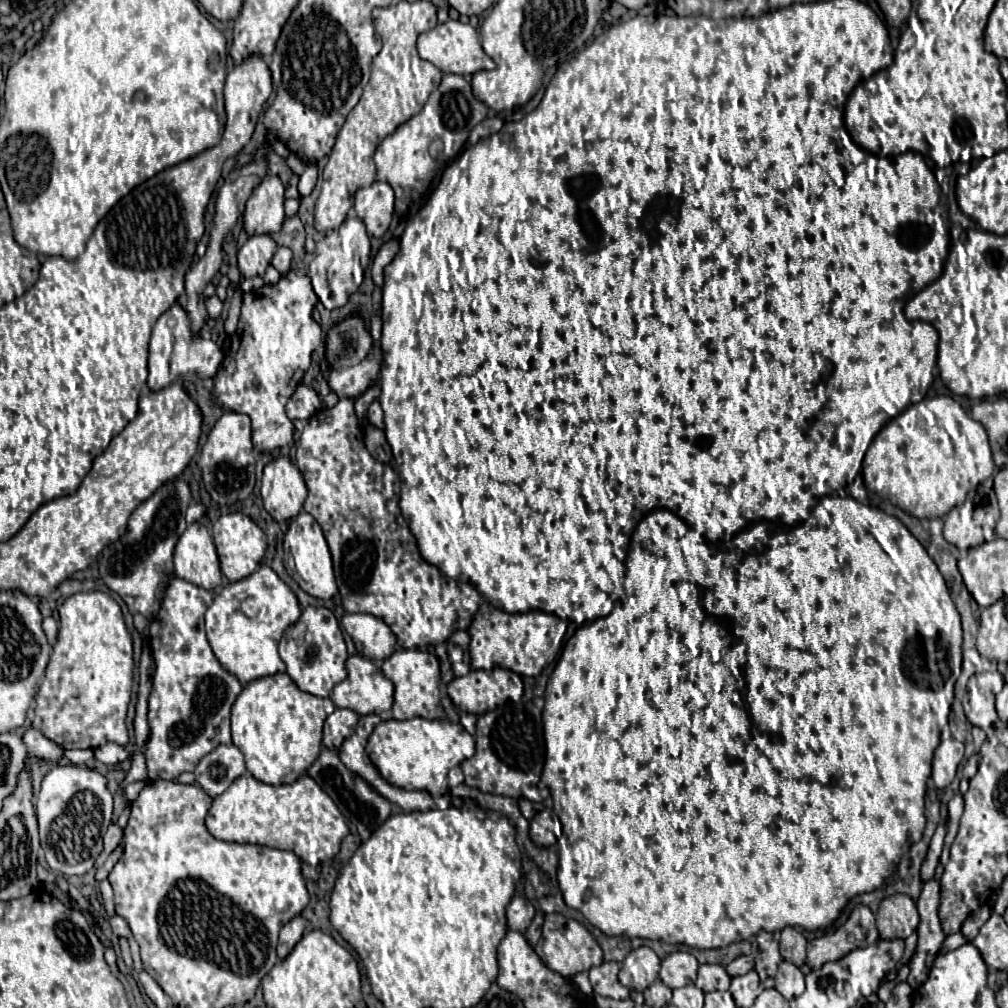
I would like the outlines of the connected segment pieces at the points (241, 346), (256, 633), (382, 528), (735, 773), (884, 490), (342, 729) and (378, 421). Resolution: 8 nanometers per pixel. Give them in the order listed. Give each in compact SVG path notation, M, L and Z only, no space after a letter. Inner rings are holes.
M294 270L274 286L246 292L238 330L230 338L230 348L214 378L214 402L222 410L250 416L252 439L258 447L266 444L267 453L293 441L294 424L286 416L284 406L308 370L312 352L324 342L320 326L312 318L316 302L318 296L312 290L310 278Z
M260 566L254 574L238 582L228 582L214 598L204 614L206 636L222 668L234 674L242 686L246 686L252 680L286 672L286 664L278 654L278 642L284 630L294 624L298 616L300 608L294 592L272 568Z
M342 398L334 408L320 410L318 414L314 414L314 418L308 420L296 444L296 466L308 488L304 510L316 518L326 536L334 560L342 606L346 612L366 612L382 618L394 632L396 642L402 648L436 646L442 644L456 630L468 628L480 604L478 590L470 584L446 578L436 566L430 566L420 556L416 548L416 538L410 532L398 506L400 478L392 470L392 466L374 460L366 450L352 400Z
M830 495L824 496L818 502L818 506L812 510L812 516L806 522L802 522L800 526L780 530L778 526L774 526L770 522L758 522L758 524L742 530L740 534L736 534L724 548L726 548L726 552L712 552L712 546L702 544L702 536L698 536L694 530L690 530L690 526L686 526L686 522L682 522L670 510L652 510L650 514L646 514L646 518L642 518L638 522L638 526L634 528L634 534L630 536L630 550L626 550L626 574L624 574L622 598L618 598L618 602L614 602L614 608L606 618L598 618L598 620L584 622L582 626L578 626L578 630L564 643L554 672L548 678L542 710L544 742L546 742L546 764L542 770L542 782L550 788L552 802L554 802L552 808L562 822L563 835L557 841L558 884L560 884L560 890L564 894L564 902L570 908L582 912L590 920L590 924L596 926L606 936L628 936L628 938L638 936L638 938L662 940L668 944L686 944L690 948L722 948L722 946L728 946L732 942L740 942L740 940L746 940L750 936L756 936L760 930L774 932L774 930L782 930L784 926L796 926L796 928L808 931L825 930L832 926L850 898L864 894L864 892L872 892L872 890L882 886L882 882L896 870L900 858L910 850L910 846L914 842L918 842L922 838L922 830L926 826L926 816L924 816L926 780L930 778L932 754L940 743L940 731L948 725L951 704L954 699L954 686L956 678L960 676L962 626L960 626L960 614L958 614L958 610L956 610L956 606L948 594L948 586L946 586L942 574L938 572L934 560L924 550L924 546L908 532L908 528L898 518L884 514L879 508L862 504L851 496L842 498L838 495ZM928 630L934 630L934 634L936 634L936 653L937 645L940 646L942 652L946 652L946 658L938 658L938 665L934 654L928 654L926 638L922 636ZM938 668L940 668L940 674L944 678L944 689L941 691L920 688L908 679L908 674L916 674L916 672L920 674L920 672L928 672L928 670L938 672ZM828 826L832 826L832 834L834 834L834 840L830 846L826 844L826 832L828 832L826 828Z
M939 395L932 398L926 397L921 402L908 406L902 414L898 414L878 432L878 436L872 440L864 456L861 475L867 491L890 500L894 506L902 508L906 514L916 518L928 518L928 516L938 518L948 514L954 506L960 506L966 494L976 489L980 482L988 480L992 472L994 472L994 460L992 460L984 426L972 420L953 398Z
M336 708L324 722L324 740L322 744L328 750L338 750L342 742L354 732L358 724L358 714L348 708Z
M374 400L368 408L368 420L372 426L378 426L378 428L384 428L384 416L382 416L382 408L380 408L380 402Z

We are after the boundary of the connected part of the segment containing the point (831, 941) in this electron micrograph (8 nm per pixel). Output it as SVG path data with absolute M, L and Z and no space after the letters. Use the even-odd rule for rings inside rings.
M860 904L852 910L848 922L834 934L826 934L808 942L808 964L810 968L822 968L822 964L846 956L850 950L866 948L878 940L874 926L874 914L868 906Z

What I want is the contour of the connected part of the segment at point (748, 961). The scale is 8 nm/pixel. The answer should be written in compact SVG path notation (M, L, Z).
M738 956L736 960L732 960L728 966L726 966L726 972L730 976L740 976L740 974L746 974L754 968L754 958L752 956Z

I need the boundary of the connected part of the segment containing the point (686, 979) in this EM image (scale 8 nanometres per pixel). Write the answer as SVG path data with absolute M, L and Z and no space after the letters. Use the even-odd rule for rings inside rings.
M672 952L662 960L660 980L674 988L682 988L690 982L694 982L698 970L698 960L690 952Z

